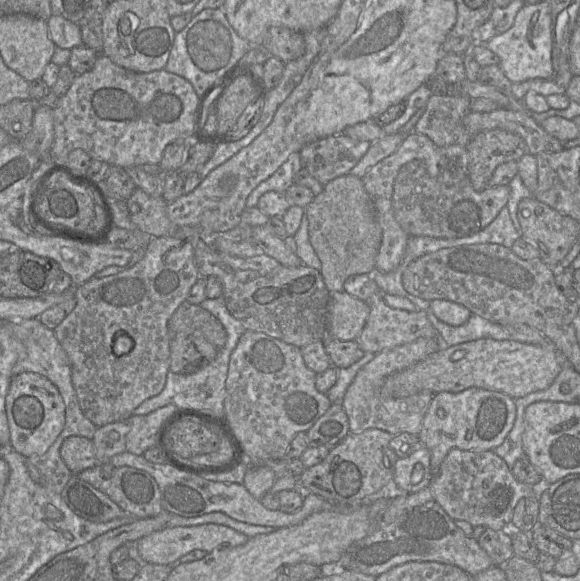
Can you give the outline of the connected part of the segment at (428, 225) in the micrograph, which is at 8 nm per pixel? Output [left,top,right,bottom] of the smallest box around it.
[392,160,509,238]

